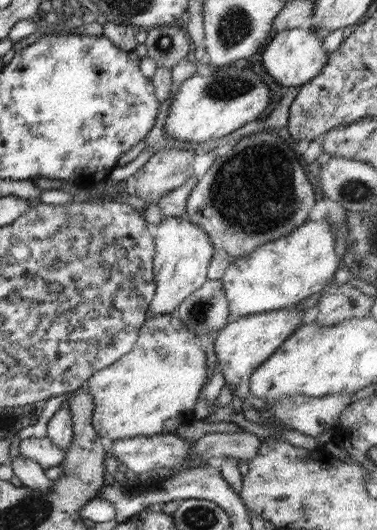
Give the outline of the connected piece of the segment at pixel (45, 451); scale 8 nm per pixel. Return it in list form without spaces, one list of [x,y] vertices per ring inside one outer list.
[[[47,436],[21,439],[20,453],[38,462],[46,470],[60,466],[65,456],[65,450]]]

